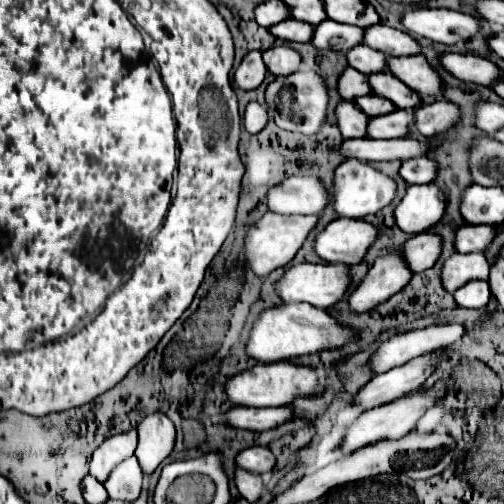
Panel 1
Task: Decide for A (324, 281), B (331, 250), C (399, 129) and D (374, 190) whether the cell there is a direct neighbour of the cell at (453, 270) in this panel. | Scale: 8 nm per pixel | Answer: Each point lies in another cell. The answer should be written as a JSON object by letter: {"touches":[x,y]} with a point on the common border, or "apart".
{"A":"apart","B":"apart","C":"apart","D":"apart"}

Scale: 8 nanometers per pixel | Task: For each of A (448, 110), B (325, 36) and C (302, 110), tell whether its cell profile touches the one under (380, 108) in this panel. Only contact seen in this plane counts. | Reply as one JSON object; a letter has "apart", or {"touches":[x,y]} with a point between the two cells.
{"A":"apart","B":"apart","C":"apart"}

